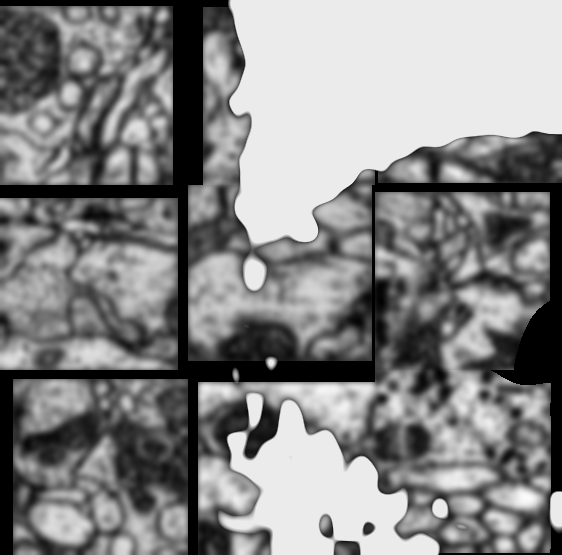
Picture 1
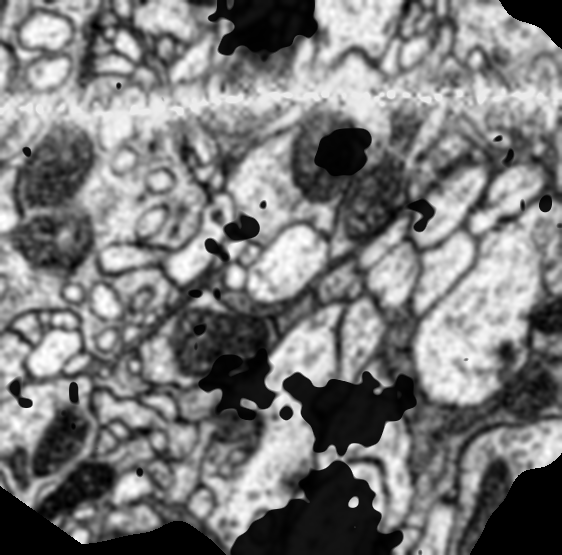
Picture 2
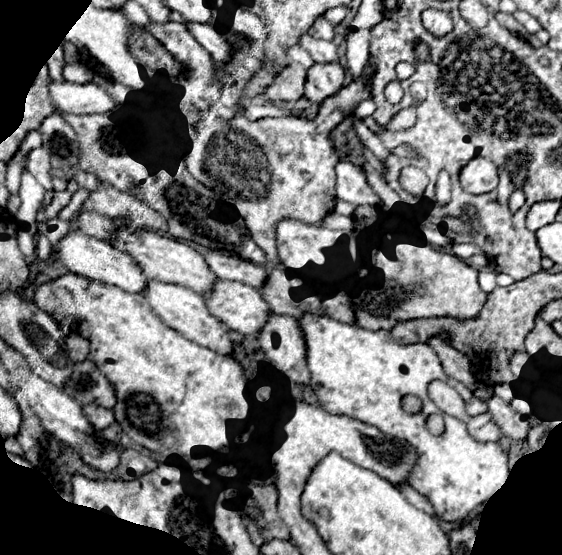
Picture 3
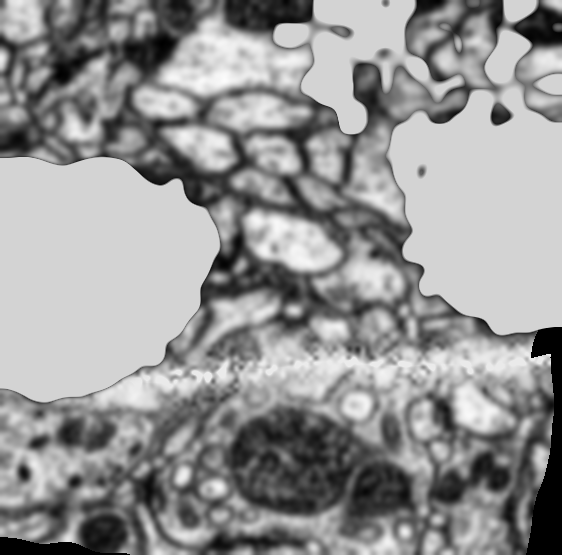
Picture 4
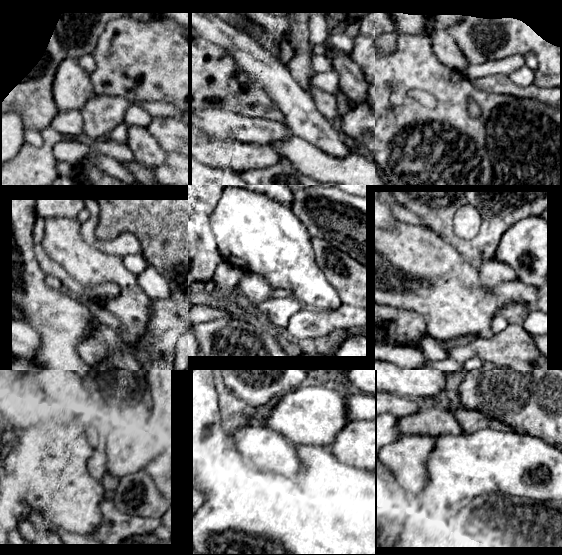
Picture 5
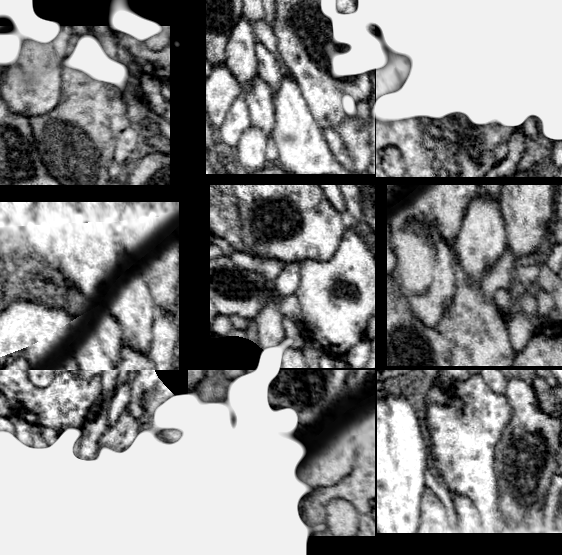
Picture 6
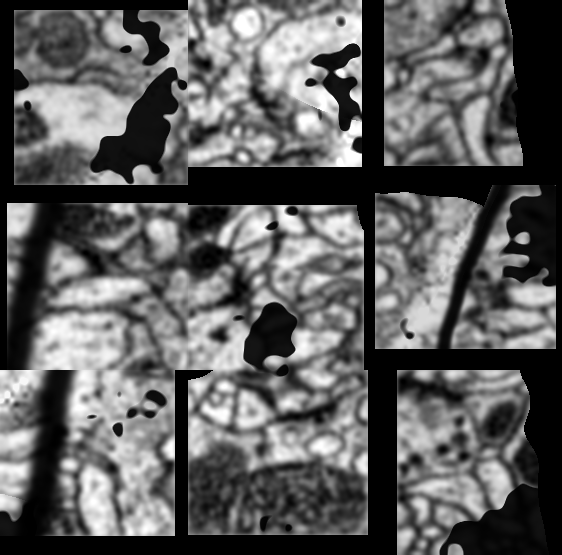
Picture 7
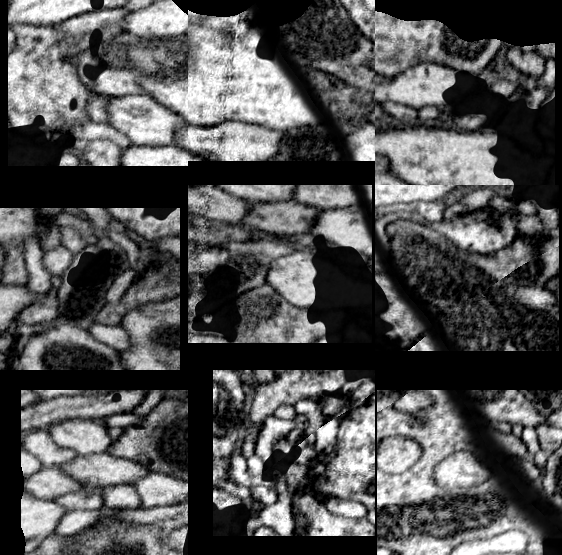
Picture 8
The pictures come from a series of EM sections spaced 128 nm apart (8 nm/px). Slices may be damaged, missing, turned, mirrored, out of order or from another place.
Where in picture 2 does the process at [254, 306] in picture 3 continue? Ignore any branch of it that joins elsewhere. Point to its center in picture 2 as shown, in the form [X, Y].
[390, 282]

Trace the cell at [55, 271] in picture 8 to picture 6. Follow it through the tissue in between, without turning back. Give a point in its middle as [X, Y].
[221, 324]

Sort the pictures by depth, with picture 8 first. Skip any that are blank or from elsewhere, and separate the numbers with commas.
8, 6, 2, 3, 1, 4, 7, 5

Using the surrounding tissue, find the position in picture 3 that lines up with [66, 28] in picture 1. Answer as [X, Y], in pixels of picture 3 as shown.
[450, 24]

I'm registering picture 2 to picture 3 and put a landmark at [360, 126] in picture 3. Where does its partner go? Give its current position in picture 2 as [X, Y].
[198, 172]

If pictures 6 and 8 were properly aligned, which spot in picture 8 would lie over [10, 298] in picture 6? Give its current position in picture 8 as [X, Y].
[346, 95]

